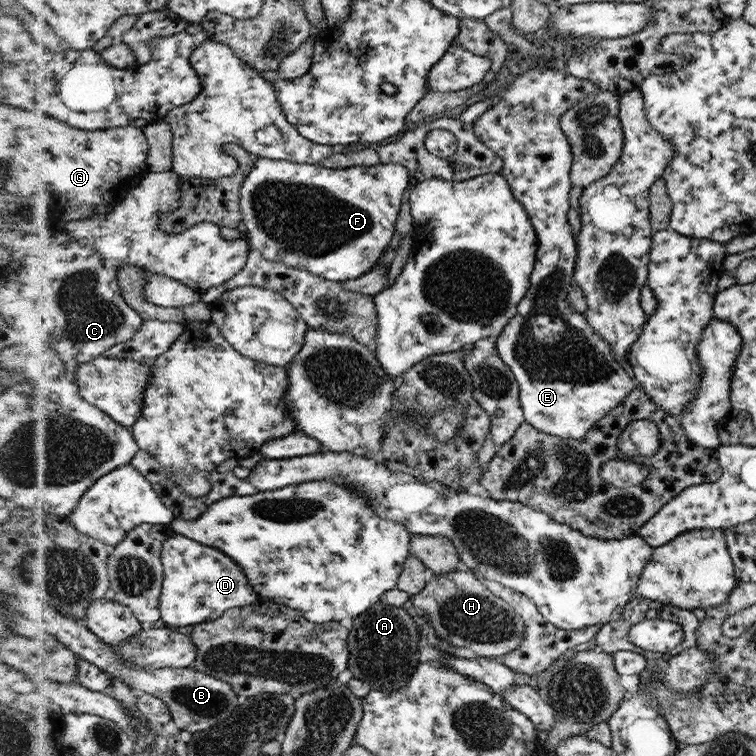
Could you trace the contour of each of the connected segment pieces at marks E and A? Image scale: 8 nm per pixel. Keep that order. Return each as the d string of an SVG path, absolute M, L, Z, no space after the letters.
M534 63L529 70L517 75L512 86L503 92L498 104L473 122L476 138L488 149L496 153L503 162L501 175L511 185L512 194L522 203L534 227L538 250L534 270L530 273L530 287L526 296L518 303L518 314L495 338L495 346L506 366L509 366L519 383L519 401L522 403L525 422L544 434L560 438L581 440L598 420L610 413L623 402L636 381L624 364L613 355L613 348L590 326L581 312L576 312L568 302L568 292L572 288L572 274L576 258L574 231L566 219L570 210L570 169L572 149L568 138L562 132L559 118L583 96L602 91L586 79L576 78L566 72L561 64Z
M382 601L372 604L354 618L354 628L348 634L351 656L347 664L352 667L353 678L366 682L374 690L394 691L406 686L420 663L419 639L419 627L404 607Z

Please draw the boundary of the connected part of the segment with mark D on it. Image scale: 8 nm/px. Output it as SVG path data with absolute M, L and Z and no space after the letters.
M176 533L163 550L165 585L161 598L162 620L172 627L200 625L223 618L230 610L256 604L262 596L251 585L244 569L212 546Z

